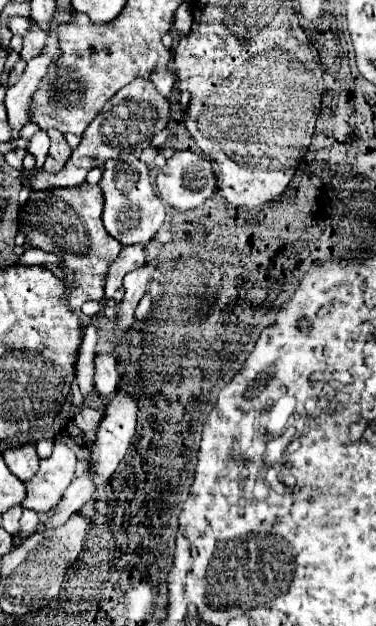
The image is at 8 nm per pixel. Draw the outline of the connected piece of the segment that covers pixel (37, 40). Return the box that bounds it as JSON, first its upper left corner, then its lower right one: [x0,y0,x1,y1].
[21,24,47,62]

